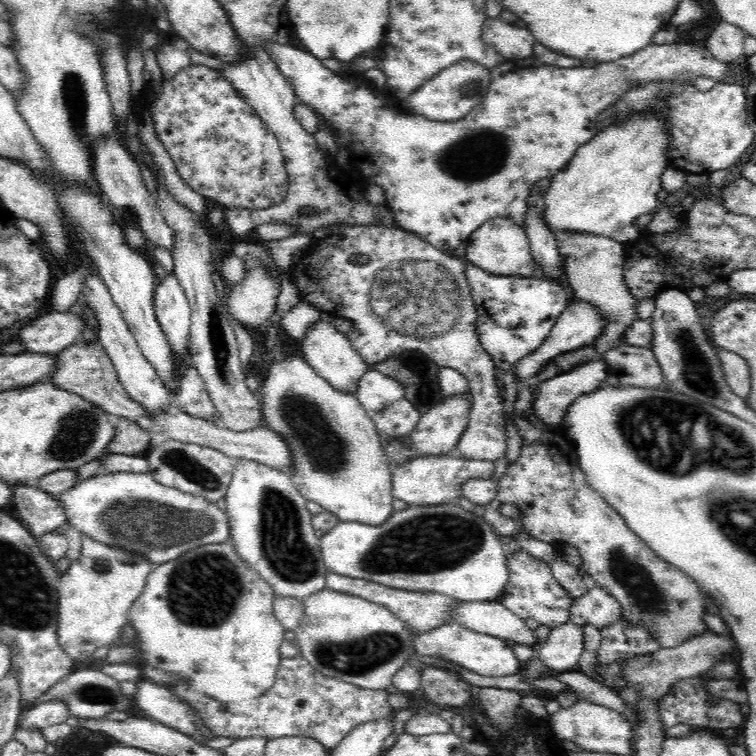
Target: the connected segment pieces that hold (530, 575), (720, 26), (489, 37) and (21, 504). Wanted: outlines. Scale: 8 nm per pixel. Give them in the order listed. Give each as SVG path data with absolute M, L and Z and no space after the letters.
M525 550L512 552L508 557L508 584L504 588L503 598L496 601L521 619L534 618L540 625L554 628L571 621L570 607L576 598L571 596L554 580L550 564L530 556Z
M718 20L708 34L707 49L724 64L741 64L744 58L746 34L735 24Z
M500 18L485 20L481 39L506 59L528 59L534 56L534 35L526 28L516 28Z
M28 483L14 484L11 491L13 513L35 539L56 532L68 522L64 505L55 495Z

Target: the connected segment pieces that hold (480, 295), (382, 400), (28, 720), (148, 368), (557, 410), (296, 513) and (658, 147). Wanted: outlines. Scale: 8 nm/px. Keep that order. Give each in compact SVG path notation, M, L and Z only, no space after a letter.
M472 264L466 266L466 275L470 285L470 294L476 307L477 336L483 349L492 357L501 372L510 371L520 359L531 355L540 345L544 344L544 340L550 336L560 313L569 303L566 291L553 279L492 275Z
M370 369L360 377L356 397L368 412L378 412L405 398L404 385L383 372Z
M50 700L23 711L19 717L18 727L42 730L48 726L64 724L71 717L68 706L60 700Z
M88 276L83 283L85 286L81 290L81 303L89 306L93 313L95 314L97 323L98 323L98 341L103 345L103 348L108 353L110 360L115 366L119 381L123 384L123 387L126 389L126 392L138 403L142 404L144 409L148 411L152 410L162 410L164 413L172 412L170 410L170 389L166 388L166 385L160 380L157 375L156 369L149 363L149 360L141 353L138 342L136 338L131 334L131 331L128 328L128 323L123 319L121 310L115 305L113 298L111 297L108 287L105 285L105 282L101 277Z
M597 357L587 363L584 362L584 366L576 366L576 368L569 369L565 373L541 381L533 398L532 412L536 413L536 417L540 421L544 421L546 425L560 427L564 420L565 412L568 412L568 408L570 408L570 404L578 396L594 392L596 388L602 387L604 380L610 374L610 367L608 367L606 361Z
M248 459L235 466L225 494L222 505L229 519L232 546L272 585L275 596L305 599L326 589L328 569L306 501L286 472Z
M634 111L625 121L615 121L603 128L592 140L583 144L568 164L553 177L544 196L545 222L552 232L578 232L632 244L640 238L635 220L642 214L656 214L660 206L658 192L662 190L661 176L669 166L666 148L670 146L668 119L656 117L652 111Z

